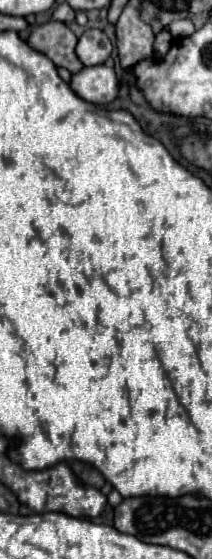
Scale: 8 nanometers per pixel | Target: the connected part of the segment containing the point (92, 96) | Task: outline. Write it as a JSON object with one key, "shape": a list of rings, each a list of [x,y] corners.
{"shape":[[[102,64],[92,68],[82,68],[72,76],[70,88],[86,102],[106,106],[118,96],[118,76],[114,68]]]}

